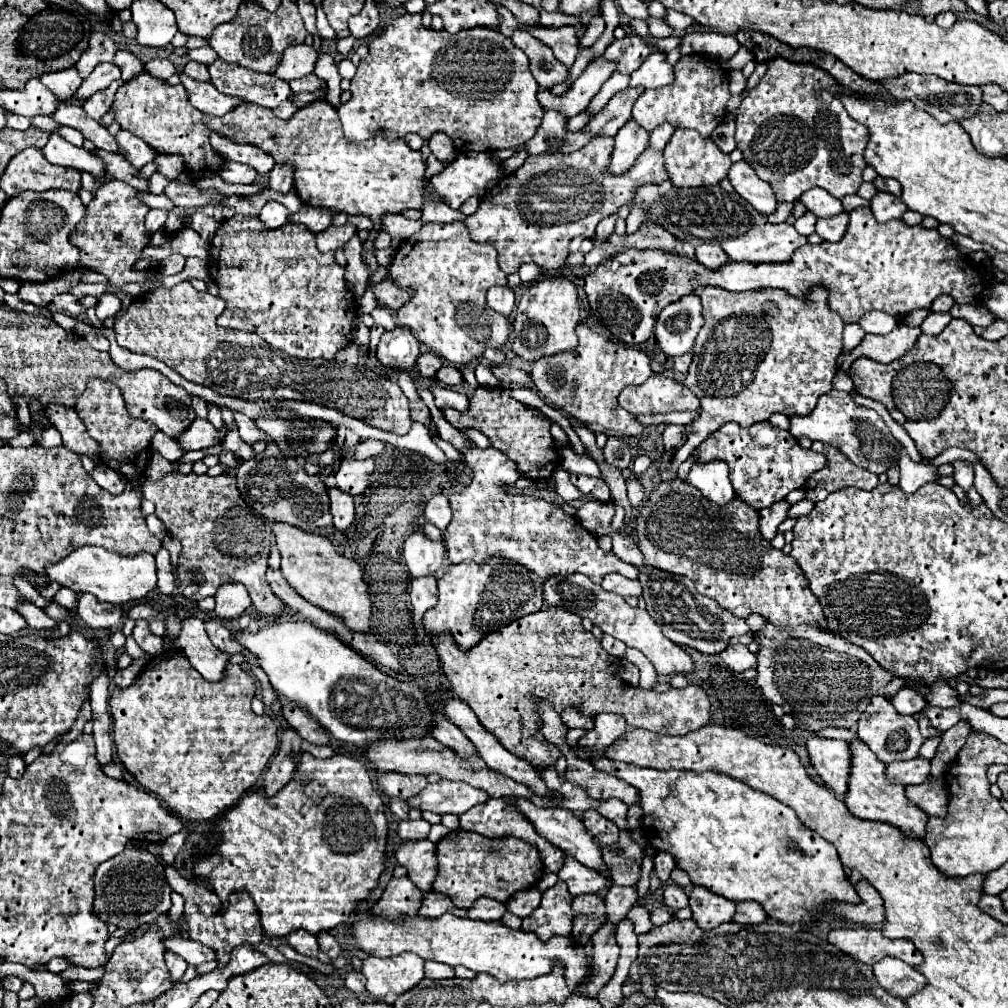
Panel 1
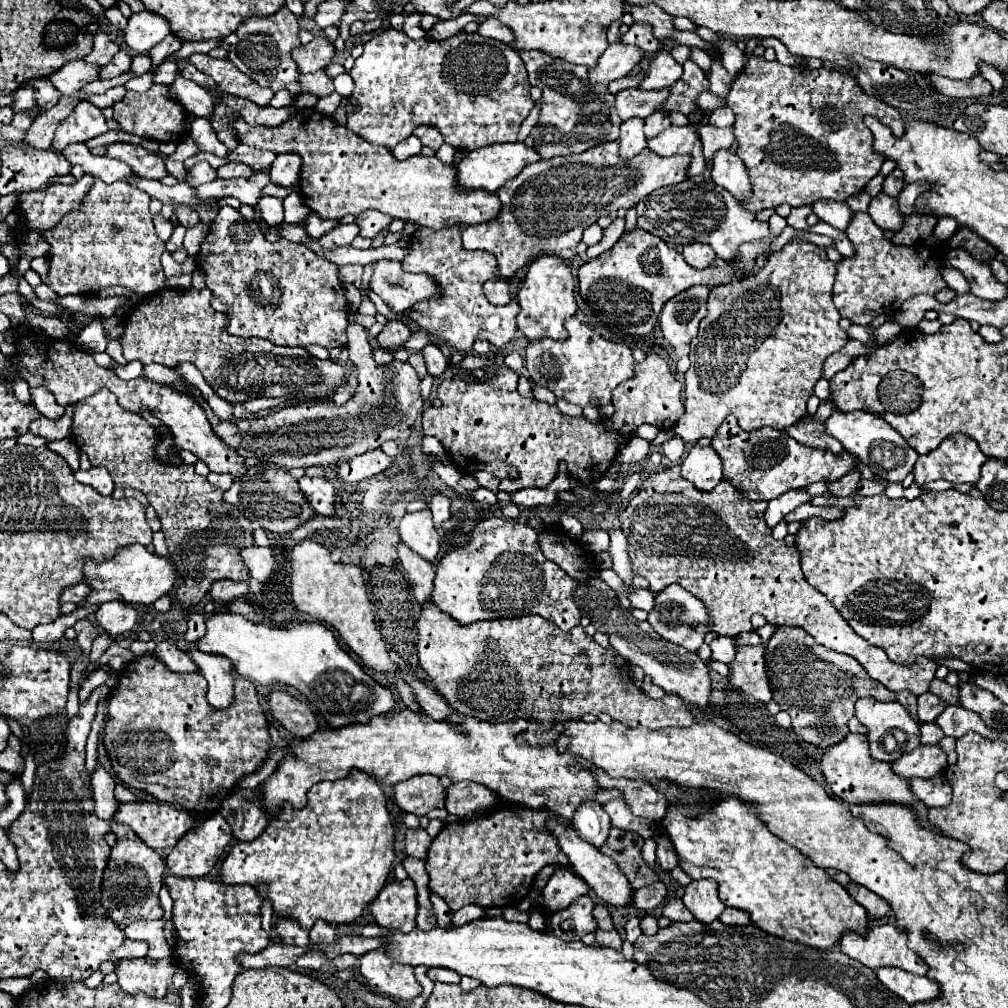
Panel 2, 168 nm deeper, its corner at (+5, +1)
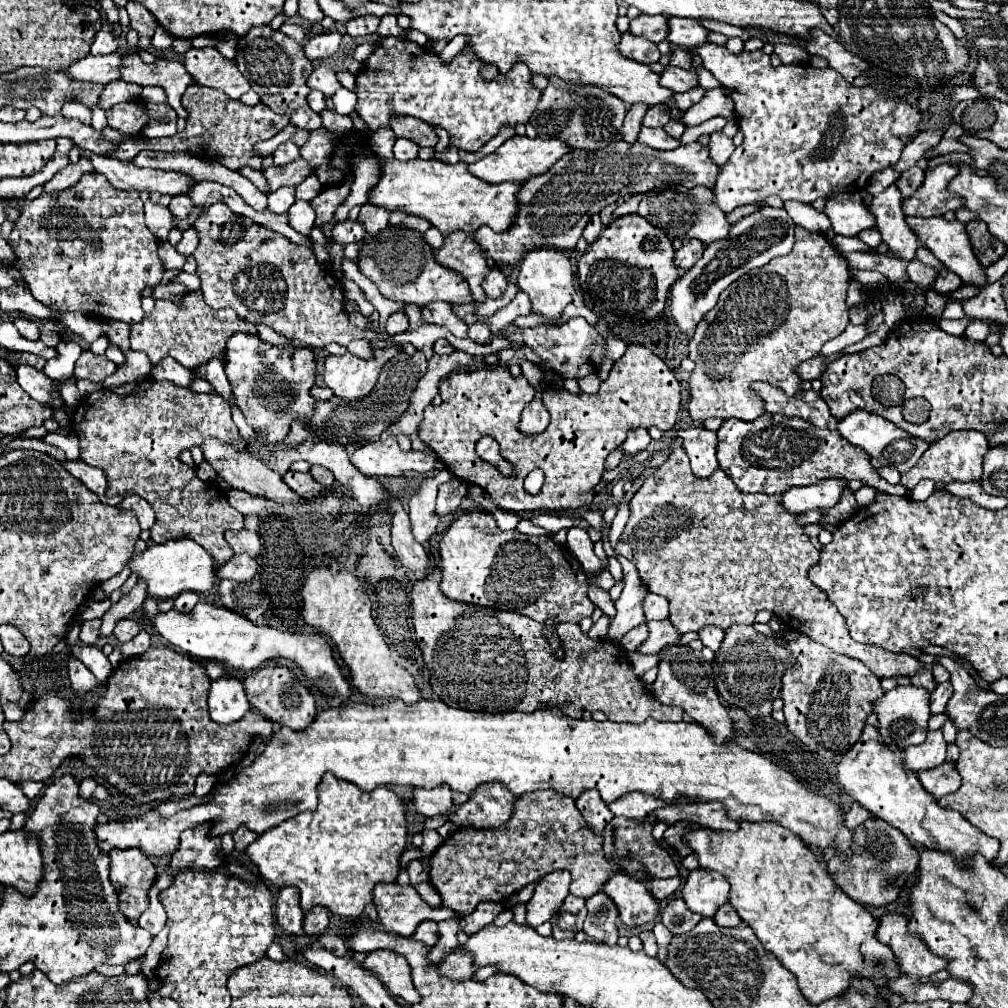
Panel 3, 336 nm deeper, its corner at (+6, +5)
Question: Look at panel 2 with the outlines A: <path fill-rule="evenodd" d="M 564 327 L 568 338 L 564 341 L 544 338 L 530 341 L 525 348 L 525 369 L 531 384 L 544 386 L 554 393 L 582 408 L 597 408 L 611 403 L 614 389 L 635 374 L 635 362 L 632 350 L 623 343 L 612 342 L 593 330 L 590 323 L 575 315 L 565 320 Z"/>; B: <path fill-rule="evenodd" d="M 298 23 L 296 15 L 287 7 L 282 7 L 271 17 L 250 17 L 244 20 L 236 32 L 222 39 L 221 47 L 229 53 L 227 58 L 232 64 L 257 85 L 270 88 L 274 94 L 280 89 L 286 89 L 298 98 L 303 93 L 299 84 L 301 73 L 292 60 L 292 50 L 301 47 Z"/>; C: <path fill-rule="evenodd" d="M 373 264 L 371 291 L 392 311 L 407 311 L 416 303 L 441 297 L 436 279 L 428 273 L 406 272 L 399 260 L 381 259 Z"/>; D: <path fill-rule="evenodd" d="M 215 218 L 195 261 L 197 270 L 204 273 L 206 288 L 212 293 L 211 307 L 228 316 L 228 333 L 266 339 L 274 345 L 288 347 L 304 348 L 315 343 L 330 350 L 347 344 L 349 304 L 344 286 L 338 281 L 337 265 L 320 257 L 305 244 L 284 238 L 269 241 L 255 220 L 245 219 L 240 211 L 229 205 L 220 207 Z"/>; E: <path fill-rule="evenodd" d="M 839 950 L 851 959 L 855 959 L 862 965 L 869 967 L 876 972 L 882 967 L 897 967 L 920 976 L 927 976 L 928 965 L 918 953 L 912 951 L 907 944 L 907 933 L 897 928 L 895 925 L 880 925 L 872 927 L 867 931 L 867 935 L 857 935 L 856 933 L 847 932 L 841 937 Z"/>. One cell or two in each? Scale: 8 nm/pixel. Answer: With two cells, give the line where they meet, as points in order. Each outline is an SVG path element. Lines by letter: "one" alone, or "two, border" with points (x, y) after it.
A: one
B: one
C: one
D: one
E: one

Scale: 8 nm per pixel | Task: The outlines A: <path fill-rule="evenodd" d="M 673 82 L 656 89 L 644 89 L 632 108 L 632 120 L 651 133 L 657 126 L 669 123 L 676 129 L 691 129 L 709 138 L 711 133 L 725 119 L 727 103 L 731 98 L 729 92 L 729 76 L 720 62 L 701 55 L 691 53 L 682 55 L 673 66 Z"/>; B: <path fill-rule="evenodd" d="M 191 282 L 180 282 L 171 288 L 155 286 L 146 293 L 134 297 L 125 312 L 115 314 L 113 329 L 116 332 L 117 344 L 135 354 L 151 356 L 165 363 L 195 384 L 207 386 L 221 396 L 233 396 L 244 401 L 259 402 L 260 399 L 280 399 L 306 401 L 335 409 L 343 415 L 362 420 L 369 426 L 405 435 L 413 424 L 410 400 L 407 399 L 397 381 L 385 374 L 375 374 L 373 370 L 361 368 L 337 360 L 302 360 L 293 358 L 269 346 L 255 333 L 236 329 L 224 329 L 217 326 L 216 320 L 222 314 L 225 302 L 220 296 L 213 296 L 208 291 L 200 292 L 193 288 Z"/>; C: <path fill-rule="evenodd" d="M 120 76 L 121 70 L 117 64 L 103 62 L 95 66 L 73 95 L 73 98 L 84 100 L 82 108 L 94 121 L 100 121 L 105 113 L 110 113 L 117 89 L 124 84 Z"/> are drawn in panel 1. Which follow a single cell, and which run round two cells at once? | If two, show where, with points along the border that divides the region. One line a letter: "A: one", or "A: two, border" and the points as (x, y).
A: one
B: one
C: two, border (119, 79), (114, 80), (84, 100)

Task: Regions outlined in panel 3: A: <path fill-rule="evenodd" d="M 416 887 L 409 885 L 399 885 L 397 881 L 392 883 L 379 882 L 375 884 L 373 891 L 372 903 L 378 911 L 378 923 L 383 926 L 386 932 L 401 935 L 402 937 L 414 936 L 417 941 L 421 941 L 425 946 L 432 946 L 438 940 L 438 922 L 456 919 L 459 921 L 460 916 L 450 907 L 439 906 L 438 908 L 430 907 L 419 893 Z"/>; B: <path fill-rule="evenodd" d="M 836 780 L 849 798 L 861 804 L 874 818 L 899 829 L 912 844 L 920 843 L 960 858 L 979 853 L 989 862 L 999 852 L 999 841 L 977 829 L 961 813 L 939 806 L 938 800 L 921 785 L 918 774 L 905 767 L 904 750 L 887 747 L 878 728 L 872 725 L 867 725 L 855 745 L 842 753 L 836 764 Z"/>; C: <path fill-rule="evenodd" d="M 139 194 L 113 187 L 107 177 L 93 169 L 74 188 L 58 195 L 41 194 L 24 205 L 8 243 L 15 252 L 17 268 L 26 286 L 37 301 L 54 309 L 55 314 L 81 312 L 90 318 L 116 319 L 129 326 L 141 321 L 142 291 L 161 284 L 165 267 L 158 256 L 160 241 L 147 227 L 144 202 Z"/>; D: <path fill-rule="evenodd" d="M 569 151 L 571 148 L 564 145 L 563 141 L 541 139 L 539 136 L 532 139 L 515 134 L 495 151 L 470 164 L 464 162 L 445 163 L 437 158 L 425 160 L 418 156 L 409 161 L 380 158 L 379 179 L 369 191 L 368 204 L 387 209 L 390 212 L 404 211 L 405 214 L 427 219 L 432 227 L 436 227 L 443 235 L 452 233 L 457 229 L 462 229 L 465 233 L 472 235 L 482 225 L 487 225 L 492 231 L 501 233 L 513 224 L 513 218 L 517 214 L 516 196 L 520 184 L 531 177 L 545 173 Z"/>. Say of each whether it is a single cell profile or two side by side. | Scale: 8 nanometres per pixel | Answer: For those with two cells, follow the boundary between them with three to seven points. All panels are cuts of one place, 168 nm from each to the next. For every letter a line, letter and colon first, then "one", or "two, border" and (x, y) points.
A: two, border (437, 922), (432, 919), (425, 919), (416, 928), (414, 935)
B: one
C: one
D: two, border (468, 164), (467, 169), (486, 182), (515, 181), (519, 184)

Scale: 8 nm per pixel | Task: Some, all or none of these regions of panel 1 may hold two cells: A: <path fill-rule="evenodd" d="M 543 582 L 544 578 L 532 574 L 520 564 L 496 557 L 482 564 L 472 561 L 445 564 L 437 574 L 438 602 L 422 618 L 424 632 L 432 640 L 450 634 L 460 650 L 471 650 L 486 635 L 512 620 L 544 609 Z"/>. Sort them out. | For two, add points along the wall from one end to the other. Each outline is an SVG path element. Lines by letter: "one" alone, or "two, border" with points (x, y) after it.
A: one

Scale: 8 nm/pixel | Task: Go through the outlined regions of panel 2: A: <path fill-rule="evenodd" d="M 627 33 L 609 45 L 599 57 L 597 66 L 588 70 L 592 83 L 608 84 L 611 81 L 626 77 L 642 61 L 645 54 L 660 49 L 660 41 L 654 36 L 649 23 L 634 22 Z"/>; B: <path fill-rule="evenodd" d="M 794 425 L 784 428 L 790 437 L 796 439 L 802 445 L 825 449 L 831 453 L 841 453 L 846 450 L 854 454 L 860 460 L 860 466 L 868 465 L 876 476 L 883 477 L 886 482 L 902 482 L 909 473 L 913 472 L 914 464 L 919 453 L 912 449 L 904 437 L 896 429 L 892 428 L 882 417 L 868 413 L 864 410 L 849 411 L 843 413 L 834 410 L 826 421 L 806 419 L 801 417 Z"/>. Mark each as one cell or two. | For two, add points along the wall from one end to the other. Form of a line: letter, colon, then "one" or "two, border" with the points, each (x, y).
A: two, border (618, 40), (638, 46), (645, 53)
B: two, border (825, 421), (824, 428), (844, 449)

